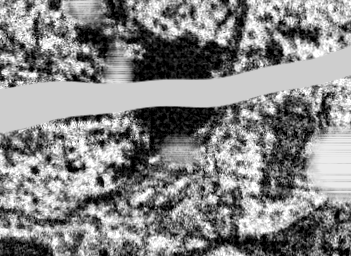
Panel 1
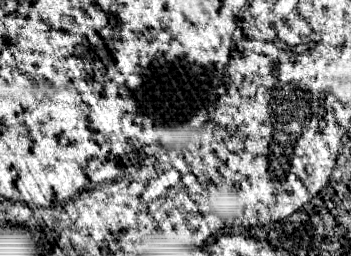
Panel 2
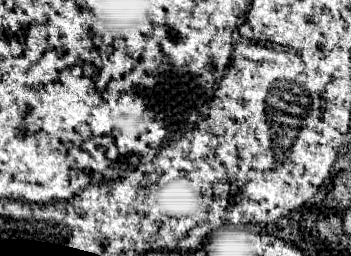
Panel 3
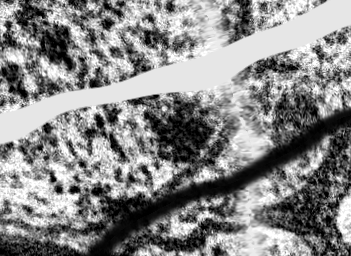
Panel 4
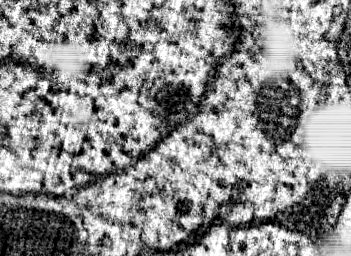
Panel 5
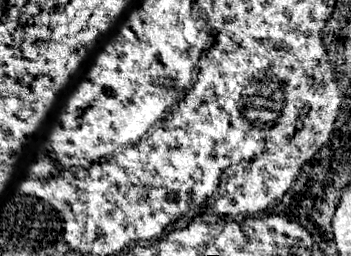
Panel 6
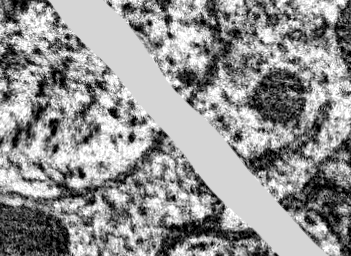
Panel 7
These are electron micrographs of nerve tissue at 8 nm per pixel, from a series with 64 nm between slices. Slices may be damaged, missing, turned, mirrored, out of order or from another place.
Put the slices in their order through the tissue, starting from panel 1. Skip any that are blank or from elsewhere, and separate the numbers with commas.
1, 2, 3, 4, 5, 6, 7

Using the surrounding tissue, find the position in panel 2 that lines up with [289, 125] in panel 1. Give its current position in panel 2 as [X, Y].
[288, 114]

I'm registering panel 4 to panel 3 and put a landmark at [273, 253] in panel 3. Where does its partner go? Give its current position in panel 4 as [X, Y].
[264, 247]

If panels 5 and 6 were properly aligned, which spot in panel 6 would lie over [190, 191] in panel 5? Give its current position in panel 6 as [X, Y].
[178, 181]

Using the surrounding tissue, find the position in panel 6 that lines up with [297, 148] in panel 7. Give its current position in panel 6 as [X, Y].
[273, 148]

